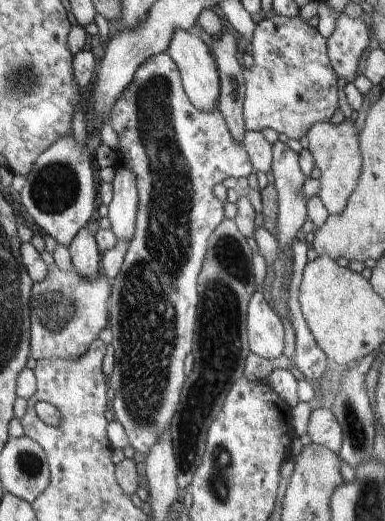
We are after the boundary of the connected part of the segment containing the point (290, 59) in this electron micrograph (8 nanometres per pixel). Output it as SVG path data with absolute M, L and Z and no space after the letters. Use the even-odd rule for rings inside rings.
M299 16L265 18L254 31L253 66L243 67L246 93L243 99L247 131L273 128L278 134L300 140L315 123L329 123L338 108L337 79L326 47L326 38Z

